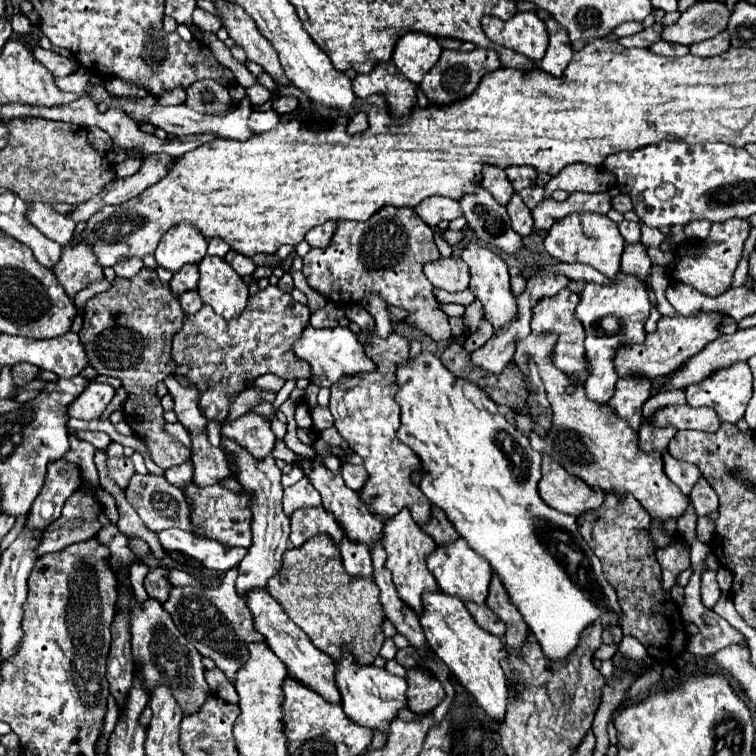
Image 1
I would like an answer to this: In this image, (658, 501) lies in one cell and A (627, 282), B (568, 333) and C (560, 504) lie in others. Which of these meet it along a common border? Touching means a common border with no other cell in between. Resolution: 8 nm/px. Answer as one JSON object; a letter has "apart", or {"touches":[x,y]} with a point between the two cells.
{"A":{"touches":[591,398]},"B":{"touches":[552,351]},"C":{"touches":[573,474]}}

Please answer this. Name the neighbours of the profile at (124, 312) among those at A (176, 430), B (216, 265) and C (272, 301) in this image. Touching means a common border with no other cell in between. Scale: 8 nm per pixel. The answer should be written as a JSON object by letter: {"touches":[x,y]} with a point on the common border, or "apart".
{"A":{"touches":[174,437]},"B":"apart","C":{"touches":[171,345]}}

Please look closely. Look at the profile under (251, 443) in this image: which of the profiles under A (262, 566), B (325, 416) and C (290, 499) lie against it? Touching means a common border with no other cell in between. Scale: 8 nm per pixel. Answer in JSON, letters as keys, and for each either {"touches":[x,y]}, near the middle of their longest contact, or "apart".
{"A":{"touches":[246,449]},"B":"apart","C":"apart"}

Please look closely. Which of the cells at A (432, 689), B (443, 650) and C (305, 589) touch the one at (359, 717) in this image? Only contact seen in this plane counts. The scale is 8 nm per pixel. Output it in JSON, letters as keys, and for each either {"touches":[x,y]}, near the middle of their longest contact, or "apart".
{"A":{"touches":[405,692]},"B":"apart","C":{"touches":[353,655]}}

